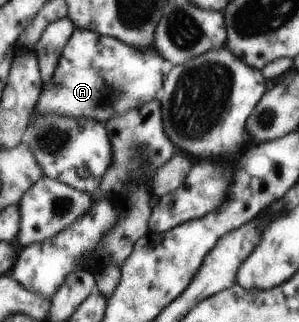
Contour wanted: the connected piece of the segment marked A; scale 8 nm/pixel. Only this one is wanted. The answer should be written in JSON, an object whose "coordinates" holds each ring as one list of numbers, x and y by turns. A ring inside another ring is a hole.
{"coordinates":[[76,29,63,50,54,78,43,86,31,126,35,124,35,118,48,114,95,119,106,124,115,115,126,114,143,103,154,101,166,81,162,73,164,60,154,47,140,50,99,32]]}

